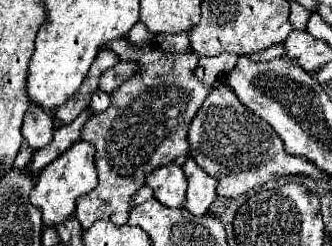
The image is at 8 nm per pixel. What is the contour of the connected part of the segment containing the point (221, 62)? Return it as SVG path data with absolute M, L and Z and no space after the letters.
M219 54L219 56L199 56L199 64L195 68L195 78L199 76L201 82L205 82L207 86L217 86L219 82L223 82L225 74L229 70L233 70L233 66L237 64L237 56L235 54Z

